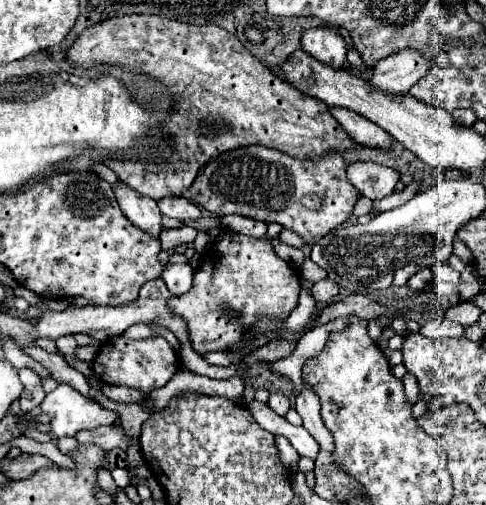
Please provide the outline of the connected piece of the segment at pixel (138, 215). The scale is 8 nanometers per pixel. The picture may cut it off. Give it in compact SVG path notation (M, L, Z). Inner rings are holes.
M123 183L115 185L113 191L121 211L137 229L151 237L159 237L161 231L165 231L165 227L161 225L163 215L155 201L151 201L149 197L139 197L139 193L131 193L131 189L127 189L127 185Z

